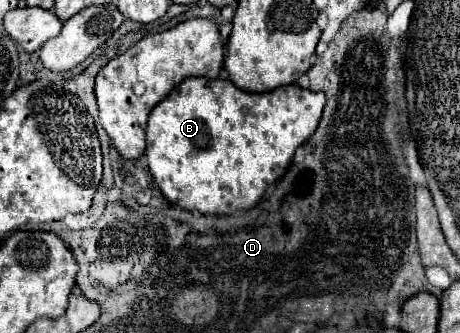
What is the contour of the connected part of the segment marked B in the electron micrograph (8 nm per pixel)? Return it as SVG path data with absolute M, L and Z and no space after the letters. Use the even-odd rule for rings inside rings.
M186 78L150 112L146 130L148 170L168 202L184 210L198 210L202 214L250 210L258 204L266 188L288 170L294 150L316 130L324 102L322 92L310 92L294 84L266 94L250 94L238 90L230 80Z

